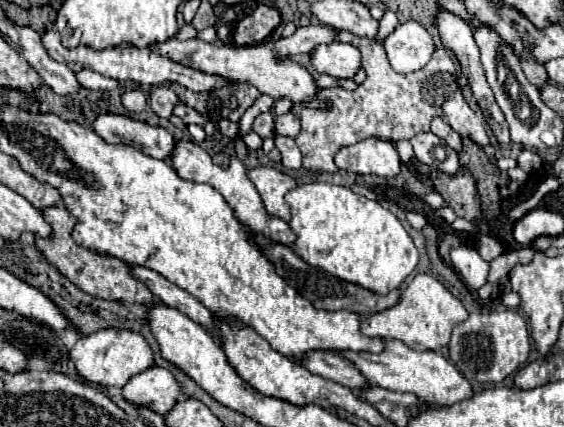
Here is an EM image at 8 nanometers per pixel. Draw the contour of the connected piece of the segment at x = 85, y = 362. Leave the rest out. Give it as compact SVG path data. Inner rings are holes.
M101 329L87 337L81 337L75 347L69 351L69 359L75 363L81 377L89 383L105 387L123 387L131 377L153 367L153 351L147 345L145 337L129 329Z

